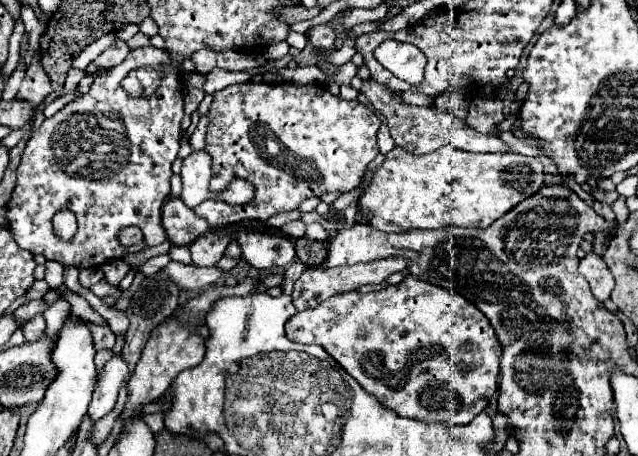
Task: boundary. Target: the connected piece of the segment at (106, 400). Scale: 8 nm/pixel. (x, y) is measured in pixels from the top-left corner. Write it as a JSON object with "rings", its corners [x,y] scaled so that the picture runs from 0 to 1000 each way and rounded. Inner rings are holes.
{"rings":[[[179,776],[163,798],[163,811],[150,838],[147,868],[144,868],[144,882],[138,895],[138,912],[147,925],[154,917],[166,912],[179,895],[179,886],[185,877],[185,860],[194,846],[197,829],[201,829],[201,794],[194,794],[191,776]]]}

